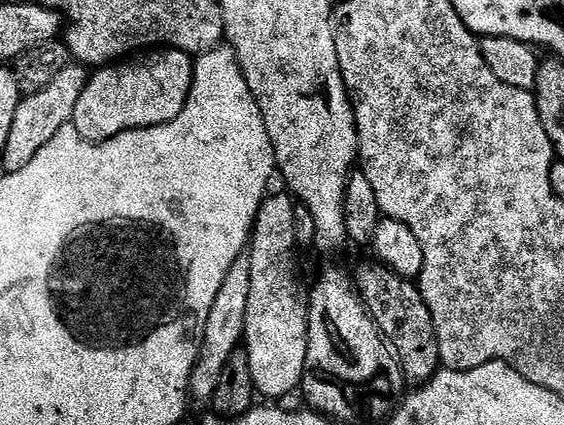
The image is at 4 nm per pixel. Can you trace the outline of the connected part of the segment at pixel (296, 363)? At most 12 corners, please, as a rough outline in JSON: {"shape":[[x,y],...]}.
{"shape":[[268,194],[249,240],[245,350],[267,401],[298,392],[309,295],[297,203]]}

